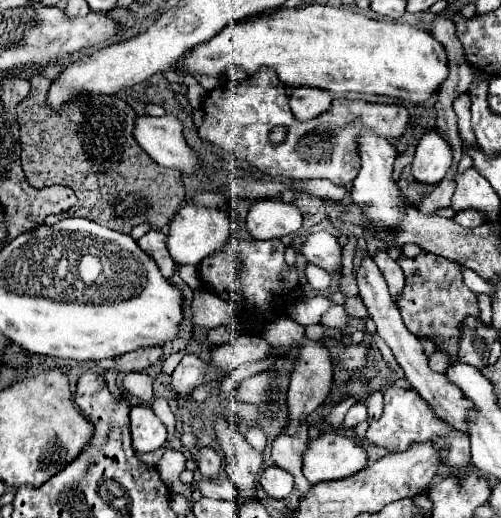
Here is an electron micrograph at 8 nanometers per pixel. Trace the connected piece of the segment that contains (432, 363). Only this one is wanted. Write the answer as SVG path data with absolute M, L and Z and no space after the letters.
M435 350L435 352L429 356L429 368L435 370L435 372L443 372L445 366L449 366L449 358L447 358L441 350Z

